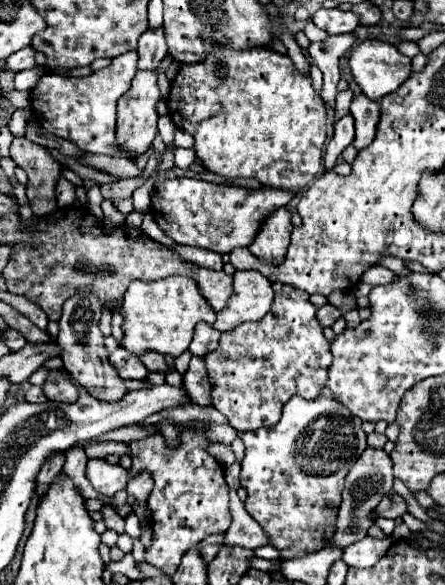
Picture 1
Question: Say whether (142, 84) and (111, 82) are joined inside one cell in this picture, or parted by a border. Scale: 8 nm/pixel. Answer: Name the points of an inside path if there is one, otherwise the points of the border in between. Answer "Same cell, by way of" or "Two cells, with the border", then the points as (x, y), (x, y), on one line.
Two cells, with the border (126, 154), (124, 148), (120, 147), (117, 142), (116, 107), (121, 96), (124, 96), (125, 92), (129, 91), (138, 69)

